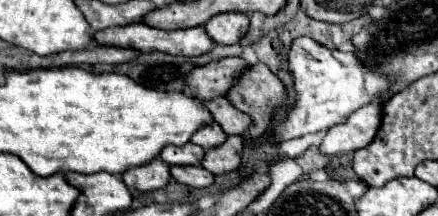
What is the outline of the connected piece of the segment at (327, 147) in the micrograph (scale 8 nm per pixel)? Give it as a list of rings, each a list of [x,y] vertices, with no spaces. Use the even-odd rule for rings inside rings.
[[[366,105],[364,109],[352,113],[344,125],[336,125],[326,133],[320,143],[320,153],[332,157],[366,147],[374,139],[380,119],[380,109],[376,109],[376,105]]]

